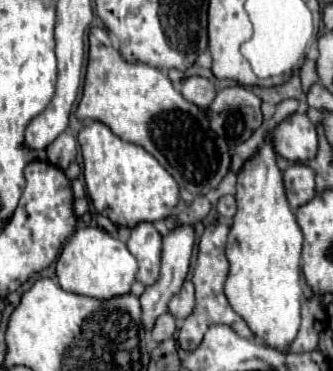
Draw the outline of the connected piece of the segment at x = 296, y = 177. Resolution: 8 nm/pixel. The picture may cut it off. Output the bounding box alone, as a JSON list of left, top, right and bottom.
[284,164,316,210]

